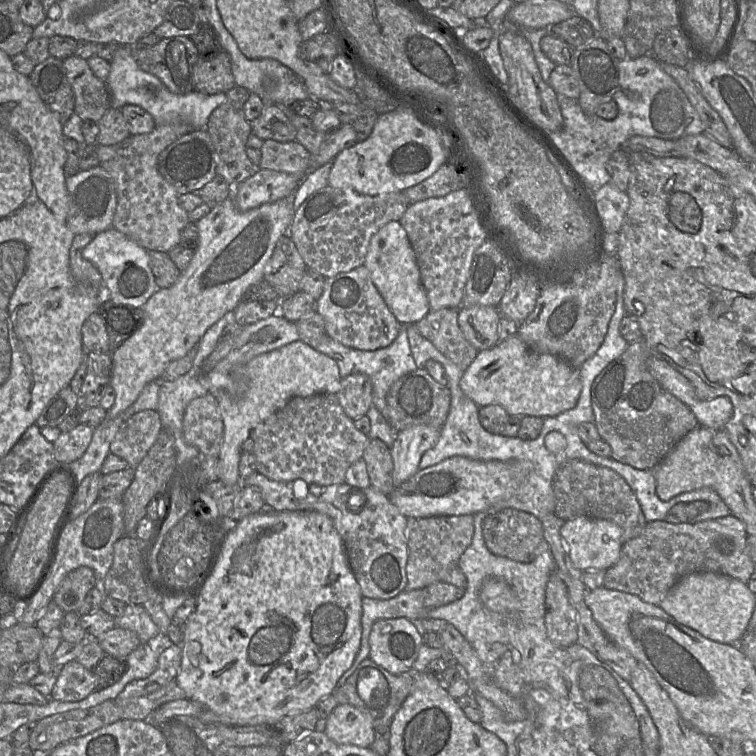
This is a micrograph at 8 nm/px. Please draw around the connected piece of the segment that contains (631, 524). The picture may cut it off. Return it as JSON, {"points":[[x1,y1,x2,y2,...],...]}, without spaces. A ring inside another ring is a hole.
{"points":[[581,459,568,460,556,471,553,479,555,514,563,521,578,516,608,520,622,530,622,545,639,536,647,521,628,483,615,471]]}

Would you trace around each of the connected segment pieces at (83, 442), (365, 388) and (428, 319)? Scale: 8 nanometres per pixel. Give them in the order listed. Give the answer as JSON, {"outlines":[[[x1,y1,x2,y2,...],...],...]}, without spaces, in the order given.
{"outlines":[[[78,424,69,432,61,432,53,442,55,461,72,463,81,458,92,440,93,431,89,426]],[[353,373,341,379,340,390,336,394,345,414,352,420,366,415,373,405,373,388,369,377]],[[444,308,430,311,415,325,418,332,429,340,446,358,466,370,478,354,458,325,458,310]]]}

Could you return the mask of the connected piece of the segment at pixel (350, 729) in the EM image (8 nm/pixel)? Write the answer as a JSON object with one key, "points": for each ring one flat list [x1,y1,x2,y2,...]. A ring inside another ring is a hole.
{"points":[[337,704,327,718,324,733,337,744,370,747,375,729,366,713,350,704]]}

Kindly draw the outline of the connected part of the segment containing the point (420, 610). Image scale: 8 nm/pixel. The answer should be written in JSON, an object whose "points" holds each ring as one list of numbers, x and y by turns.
{"points":[[425,589,403,590,397,596,381,600,363,597,362,599,362,636,359,651,351,667,340,677,337,687,341,687,354,673,359,664,369,658,369,636,373,624,381,619,407,618,413,622,424,620,428,611,424,605,424,597,418,595]]}

